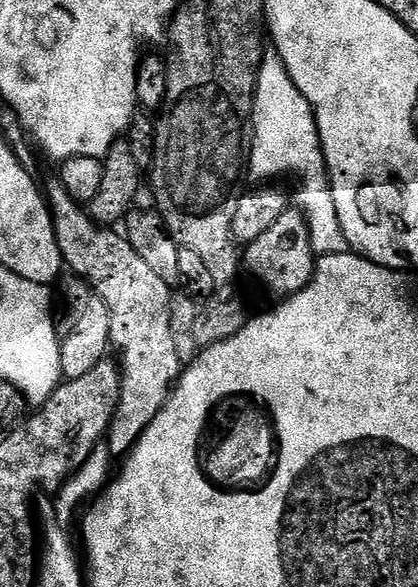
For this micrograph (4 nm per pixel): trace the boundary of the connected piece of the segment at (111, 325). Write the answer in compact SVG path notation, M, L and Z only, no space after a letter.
M53 183L50 187L49 193L47 189L47 204L49 206L49 212L53 215L53 230L55 231L55 239L59 243L59 251L61 252L62 262L66 266L69 265L74 274L78 277L82 277L84 281L89 282L89 288L93 290L96 300L102 301L105 304L105 309L109 312L109 321L107 320L107 341L117 354L115 354L116 360L119 362L119 368L121 370L121 401L117 405L116 411L113 413L113 421L109 424L109 432L107 434L107 442L110 447L112 456L117 459L124 458L132 449L133 444L143 435L143 431L150 425L155 419L155 415L159 415L159 411L165 402L168 401L170 393L173 391L173 386L176 385L178 377L183 372L183 360L181 361L181 353L177 350L177 341L173 338L173 309L169 306L169 291L171 291L171 285L164 282L163 279L159 279L155 275L154 271L151 271L150 265L146 264L145 260L142 260L142 256L135 251L134 247L131 247L131 243L126 240L124 236L119 232L115 232L112 228L102 227L92 220L89 213L83 208L82 202L71 199L71 195L67 195L67 191L62 187L60 183Z

